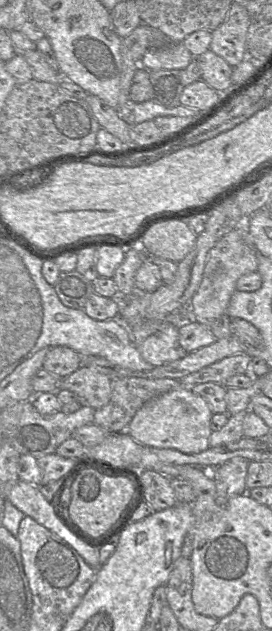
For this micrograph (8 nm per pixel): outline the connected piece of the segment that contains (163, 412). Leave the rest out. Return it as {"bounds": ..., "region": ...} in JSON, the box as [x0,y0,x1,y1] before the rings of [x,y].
{"bounds":[126,390,212,454],"region":[[[171,390],[144,403],[128,424],[126,433],[149,447],[170,448],[186,454],[199,453],[210,447],[212,415],[206,401],[192,390]]]}

